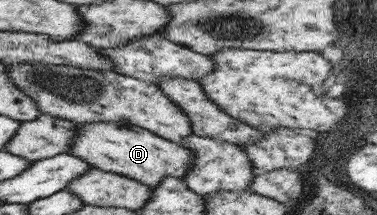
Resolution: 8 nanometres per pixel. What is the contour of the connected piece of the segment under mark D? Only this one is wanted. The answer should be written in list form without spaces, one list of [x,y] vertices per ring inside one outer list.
[[[97,121],[77,123],[77,133],[71,139],[68,154],[89,163],[89,167],[123,175],[149,188],[158,185],[165,177],[180,178],[193,168],[193,151],[181,144],[162,139],[141,127],[116,122]]]

